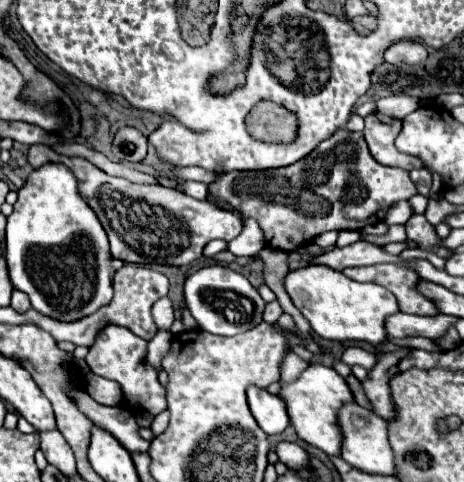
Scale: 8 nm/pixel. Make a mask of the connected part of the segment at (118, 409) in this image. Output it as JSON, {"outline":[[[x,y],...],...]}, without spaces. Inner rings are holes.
{"outline":[[[72,390],[70,396],[84,416],[88,416],[96,426],[112,432],[112,436],[128,452],[148,452],[150,442],[140,438],[138,424],[130,410],[124,406],[102,406],[94,402],[84,390]]]}

